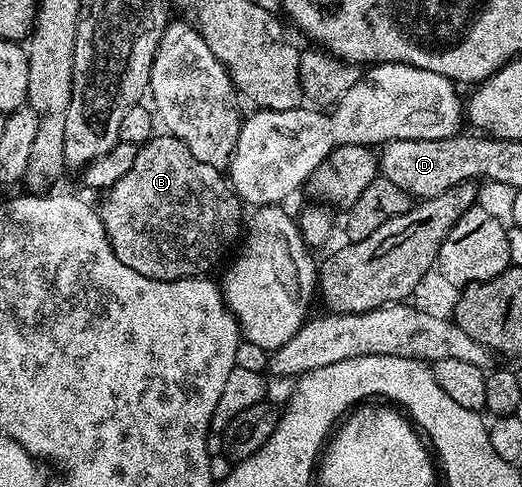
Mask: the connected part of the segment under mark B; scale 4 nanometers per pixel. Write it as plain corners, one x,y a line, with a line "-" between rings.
169,133
155,134
137,150
132,169
101,196
102,207
97,208
116,257
128,269
136,269
149,279
188,279
209,272
206,270
229,249
234,234
244,227
244,217
242,221
241,213
234,211
227,176
217,167
196,161
188,145

